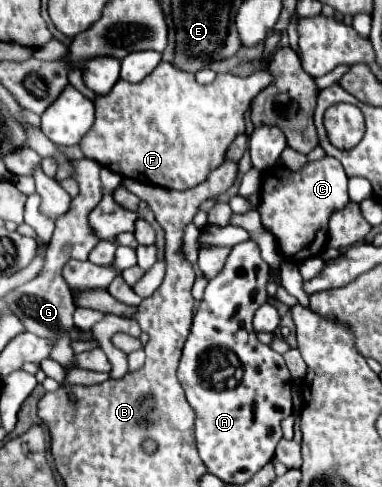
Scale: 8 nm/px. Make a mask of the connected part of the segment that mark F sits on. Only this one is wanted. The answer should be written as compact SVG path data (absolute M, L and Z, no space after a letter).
M159 62L159 66L141 82L131 84L119 80L109 94L95 98L95 124L91 126L91 132L83 136L79 146L85 158L97 160L105 168L125 178L135 178L143 184L155 184L173 190L193 188L201 184L211 170L223 164L225 152L233 138L245 132L245 112L249 110L251 100L257 92L271 84L271 80L271 74L267 70L261 70L247 78L217 74L211 84L201 86L193 74L181 72L169 62Z

